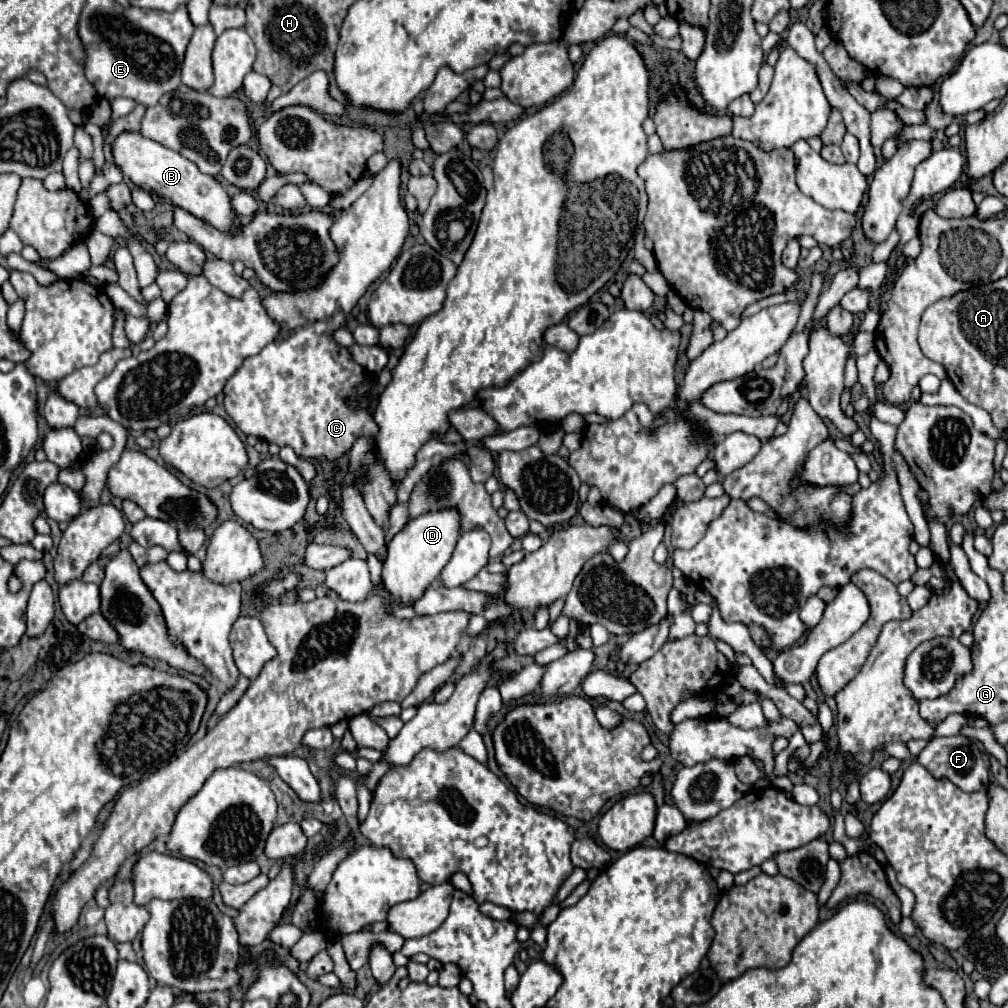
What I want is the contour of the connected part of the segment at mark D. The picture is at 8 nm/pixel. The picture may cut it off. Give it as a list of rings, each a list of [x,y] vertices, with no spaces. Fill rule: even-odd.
[[[456,507],[440,509],[440,511],[428,511],[416,519],[410,519],[388,543],[388,557],[386,557],[384,567],[382,567],[384,585],[390,591],[392,599],[402,601],[402,603],[414,603],[414,597],[418,597],[418,593],[424,593],[426,585],[430,585],[440,575],[442,567],[450,561],[452,551],[458,543],[458,535],[460,535],[460,511]]]

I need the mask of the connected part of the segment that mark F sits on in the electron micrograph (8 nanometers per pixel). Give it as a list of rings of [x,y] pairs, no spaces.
[[[956,735],[956,737],[936,737],[928,741],[928,745],[916,757],[916,761],[922,767],[926,767],[934,779],[948,779],[958,789],[966,793],[974,793],[974,791],[986,791],[990,785],[990,773],[982,757],[984,757],[984,751],[978,741],[970,741],[968,737]]]

